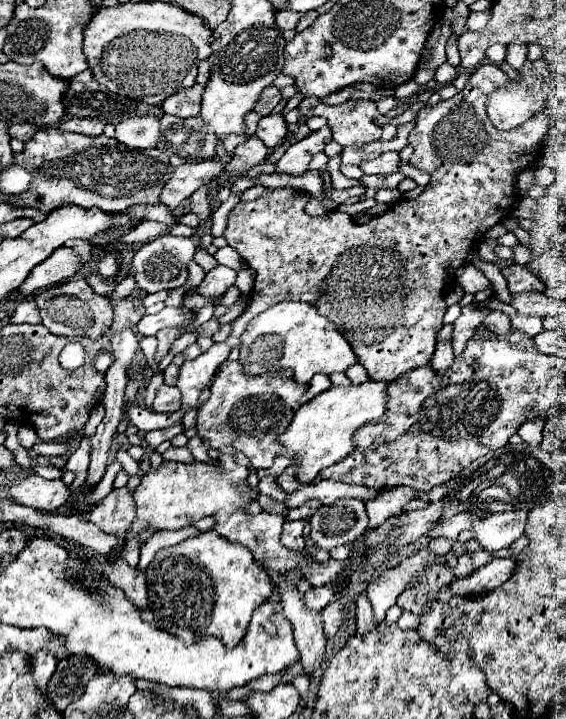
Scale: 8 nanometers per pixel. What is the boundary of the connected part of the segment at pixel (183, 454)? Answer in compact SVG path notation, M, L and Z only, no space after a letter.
M171 446L164 453L162 453L161 456L164 461L175 461L181 463L192 463L194 461L193 456L186 446Z

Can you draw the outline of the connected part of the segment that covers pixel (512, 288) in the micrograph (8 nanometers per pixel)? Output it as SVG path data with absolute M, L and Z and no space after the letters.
M503 268L503 276L507 280L507 288L511 294L545 292L543 280L529 268Z

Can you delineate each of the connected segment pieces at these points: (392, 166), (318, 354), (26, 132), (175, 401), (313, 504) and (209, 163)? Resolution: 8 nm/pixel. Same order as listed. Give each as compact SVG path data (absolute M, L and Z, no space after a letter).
M385 152L375 160L363 160L361 170L365 174L393 174L393 172L397 172L399 160L401 158L397 152Z
M281 302L253 318L241 336L239 362L247 376L261 376L273 370L293 370L297 384L307 384L315 374L345 372L357 356L351 344L335 330L335 324L317 314L311 304Z
M19 122L19 124L9 126L11 138L19 138L19 140L23 140L23 142L27 142L35 132L37 132L37 128L35 128L33 124L29 124L29 122Z
M163 384L157 390L153 410L155 412L175 412L177 408L181 408L181 392L179 392L179 388Z
M309 500L307 504L303 504L303 506L299 506L299 508L287 510L285 520L309 520L309 516L311 516L319 506L321 506L319 500Z
M225 154L225 158L219 164L211 158L211 160L201 160L201 164L185 164L175 168L173 176L163 186L159 200L171 210L177 208L177 204L187 200L201 184L217 178L229 160L231 156Z

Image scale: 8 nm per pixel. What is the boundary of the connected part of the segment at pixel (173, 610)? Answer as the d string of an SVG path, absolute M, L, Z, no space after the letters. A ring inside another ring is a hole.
M215 530L201 532L199 536L187 538L171 548L159 550L155 560L145 570L145 574L147 574L149 606L155 616L155 626L161 630L169 630L175 636L181 636L185 644L189 640L195 640L197 634L207 634L207 636L217 636L227 648L233 648L239 642L241 634L245 634L253 610L261 602L265 602L273 592L273 584L269 584L269 578L265 576L265 572L261 572L261 566L255 562L249 548L219 536Z

